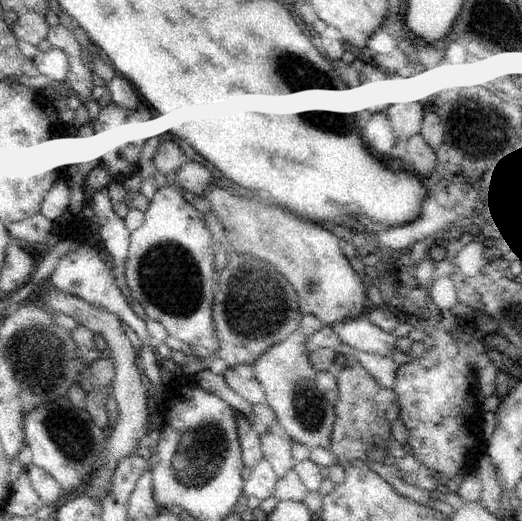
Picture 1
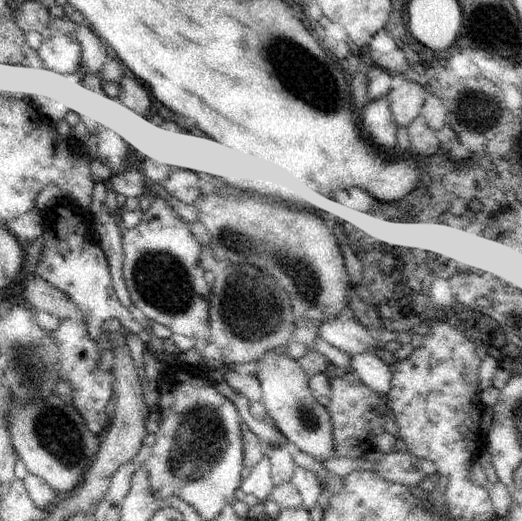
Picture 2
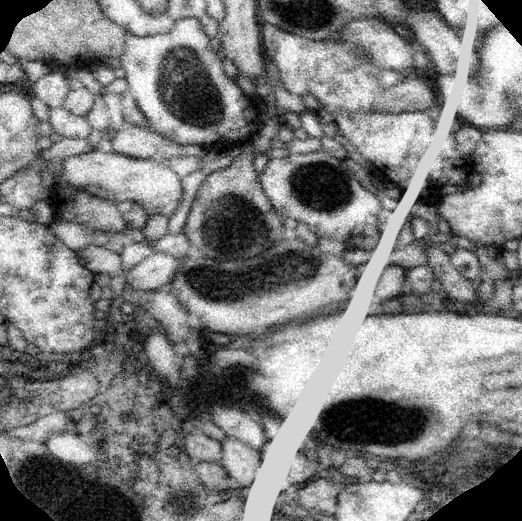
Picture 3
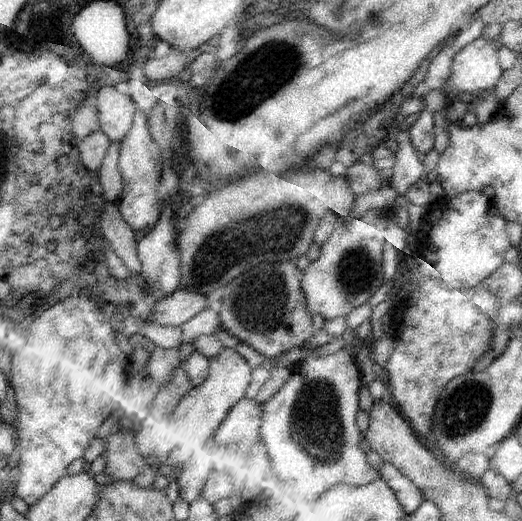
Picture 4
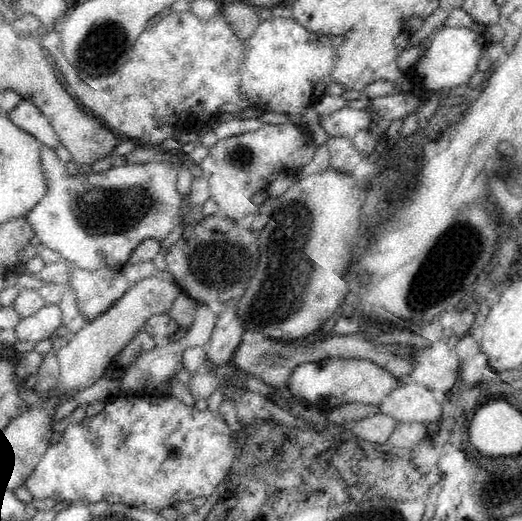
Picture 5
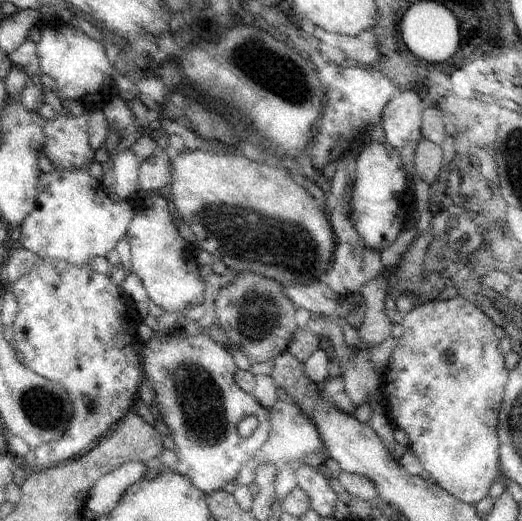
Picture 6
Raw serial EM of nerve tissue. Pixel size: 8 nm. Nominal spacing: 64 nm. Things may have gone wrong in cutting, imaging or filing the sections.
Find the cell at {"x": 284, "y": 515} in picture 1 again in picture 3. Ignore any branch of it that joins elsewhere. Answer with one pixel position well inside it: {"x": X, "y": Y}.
{"x": 51, "y": 89}

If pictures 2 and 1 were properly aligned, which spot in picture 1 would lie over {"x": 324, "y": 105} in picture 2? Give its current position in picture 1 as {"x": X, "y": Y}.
{"x": 323, "y": 123}

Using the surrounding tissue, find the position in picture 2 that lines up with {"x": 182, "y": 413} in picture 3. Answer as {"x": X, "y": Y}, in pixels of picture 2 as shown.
{"x": 418, "y": 179}

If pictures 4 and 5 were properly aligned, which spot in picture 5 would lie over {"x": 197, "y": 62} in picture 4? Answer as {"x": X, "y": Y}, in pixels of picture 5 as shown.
{"x": 463, "y": 329}

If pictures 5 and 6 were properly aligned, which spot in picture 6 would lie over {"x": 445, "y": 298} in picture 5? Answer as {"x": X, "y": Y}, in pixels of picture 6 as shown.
{"x": 307, "y": 72}

